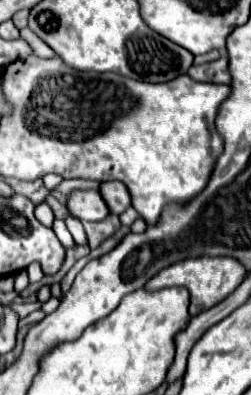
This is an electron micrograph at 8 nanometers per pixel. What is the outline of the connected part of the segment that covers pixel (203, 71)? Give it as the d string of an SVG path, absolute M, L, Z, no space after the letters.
M224 54L216 62L208 62L202 66L190 66L188 76L198 82L214 82L214 84L230 84L228 72L228 56Z

